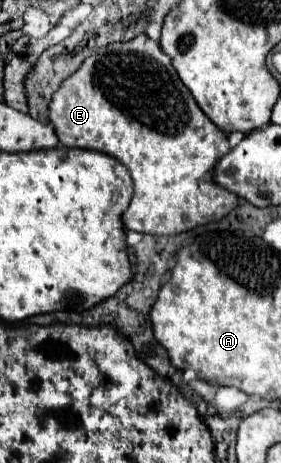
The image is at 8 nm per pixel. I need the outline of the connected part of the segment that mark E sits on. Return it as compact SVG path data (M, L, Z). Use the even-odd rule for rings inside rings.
M146 35L126 43L112 43L110 47L90 55L52 95L48 117L60 145L102 151L128 167L134 193L122 215L126 229L150 235L176 235L210 221L220 221L238 205L238 197L216 185L210 175L214 163L230 151L226 133L202 113L190 91L178 79L170 57L164 55L160 45Z

